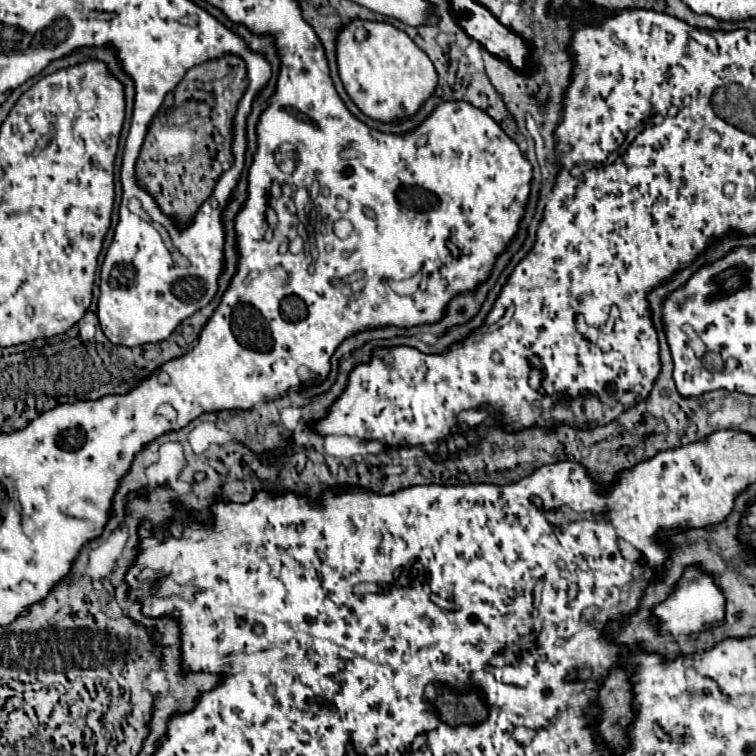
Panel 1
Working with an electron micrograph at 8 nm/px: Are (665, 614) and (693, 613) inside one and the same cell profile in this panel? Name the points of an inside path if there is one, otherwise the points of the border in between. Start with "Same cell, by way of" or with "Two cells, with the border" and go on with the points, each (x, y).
Same cell, by way of (679, 612)

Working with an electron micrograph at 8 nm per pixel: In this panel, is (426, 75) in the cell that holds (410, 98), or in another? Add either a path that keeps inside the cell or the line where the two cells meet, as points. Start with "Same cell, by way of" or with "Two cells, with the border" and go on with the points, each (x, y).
Same cell, by way of (414, 83)

